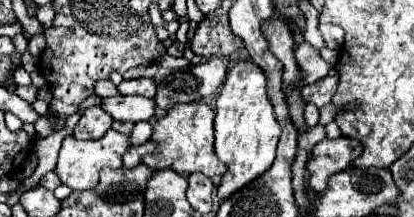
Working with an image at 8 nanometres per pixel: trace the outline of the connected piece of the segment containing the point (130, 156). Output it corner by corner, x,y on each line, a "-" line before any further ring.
141,144
141,146
133,146
129,148
125,154
123,154
123,168
133,168
137,164
141,164
141,158
143,154
149,154
149,152
155,152
155,144

